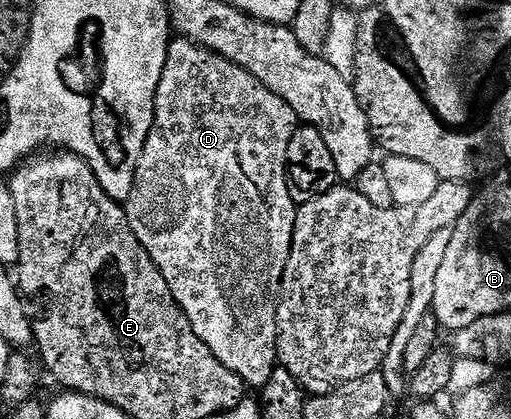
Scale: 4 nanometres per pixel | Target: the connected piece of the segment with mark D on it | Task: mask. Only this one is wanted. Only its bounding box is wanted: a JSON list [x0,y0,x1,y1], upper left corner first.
[125,40,300,387]

